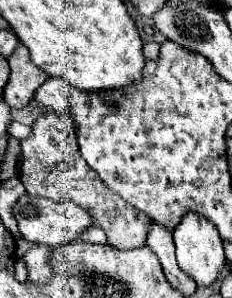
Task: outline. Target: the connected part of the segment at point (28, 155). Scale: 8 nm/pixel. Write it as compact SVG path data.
M44 111L32 125L32 135L20 141L22 147L22 165L20 181L26 187L28 195L46 197L52 201L74 201L84 207L108 235L108 243L116 249L134 249L146 245L146 235L150 231L152 219L128 205L120 195L110 191L98 173L88 167L82 159L76 143L76 125L68 113Z

